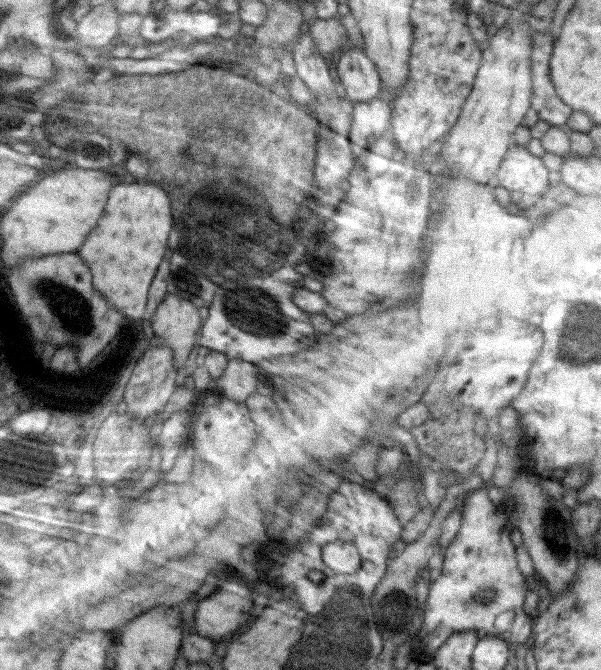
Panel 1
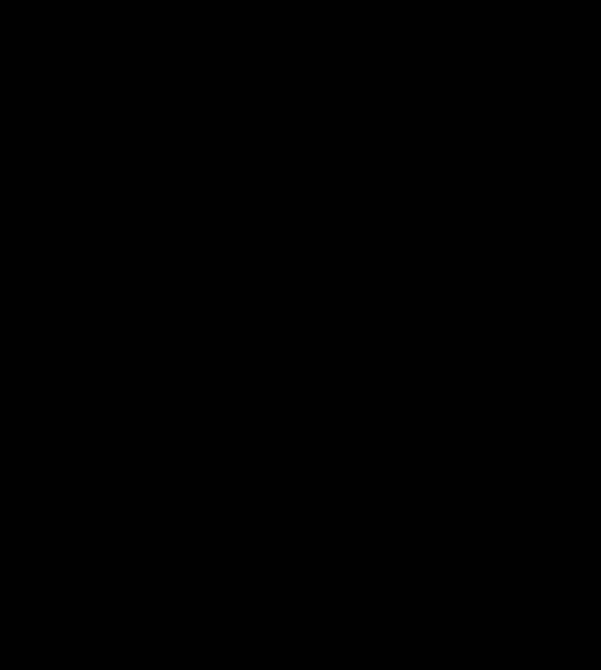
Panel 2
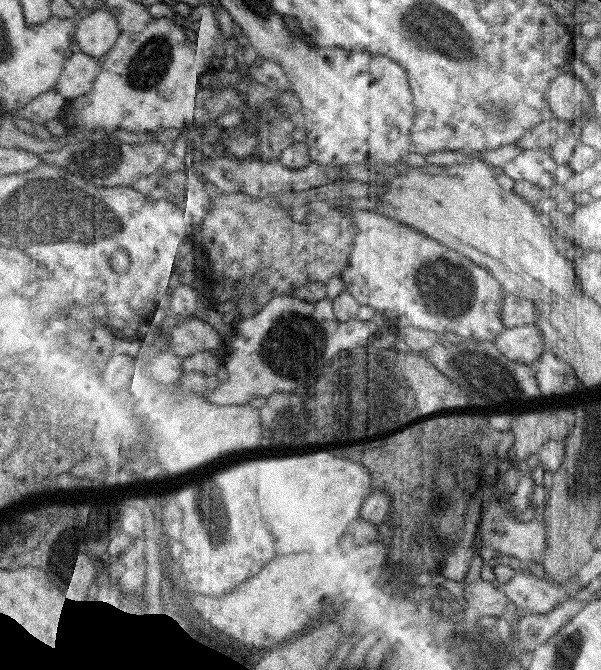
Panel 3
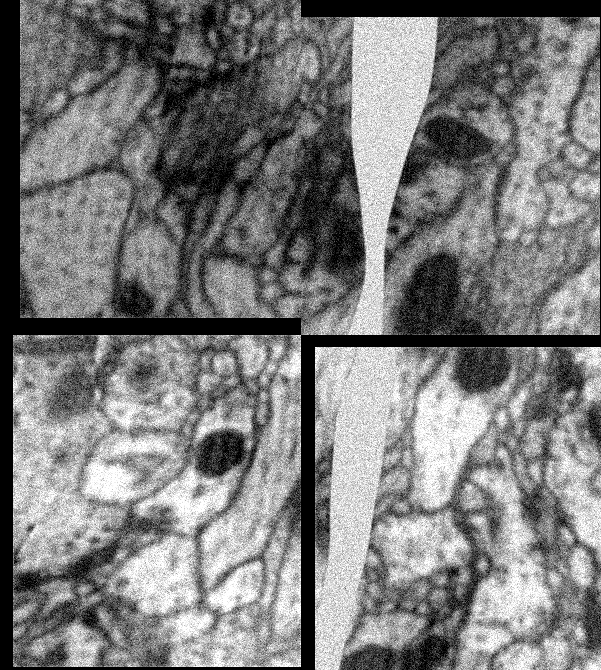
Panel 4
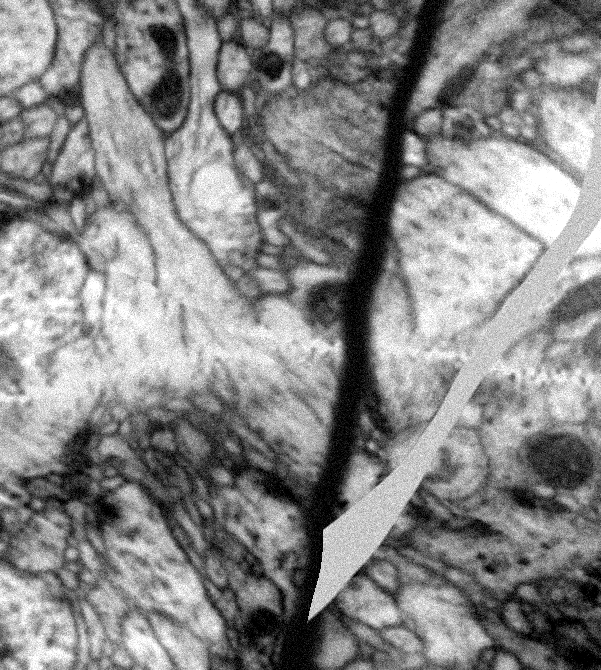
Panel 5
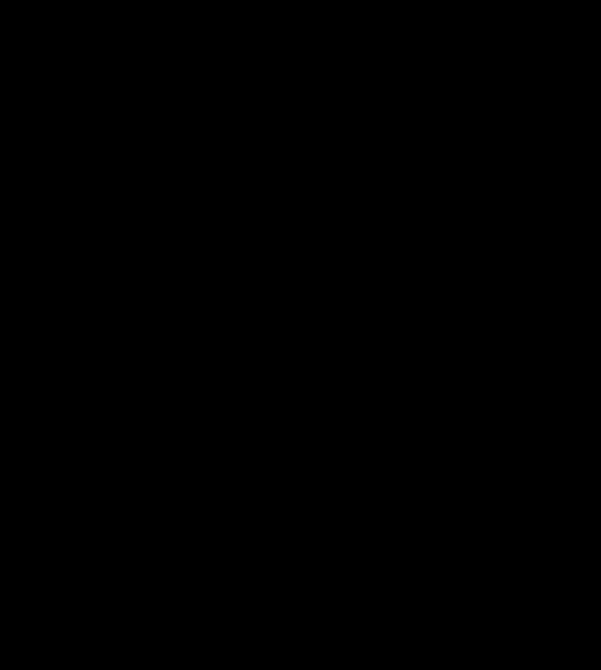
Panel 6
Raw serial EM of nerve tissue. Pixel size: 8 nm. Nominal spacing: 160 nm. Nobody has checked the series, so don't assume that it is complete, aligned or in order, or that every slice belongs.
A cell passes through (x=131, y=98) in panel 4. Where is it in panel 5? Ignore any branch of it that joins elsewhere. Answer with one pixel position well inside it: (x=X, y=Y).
(x=523, y=185)

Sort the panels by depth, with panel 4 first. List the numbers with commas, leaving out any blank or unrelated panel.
4, 5, 1, 3

